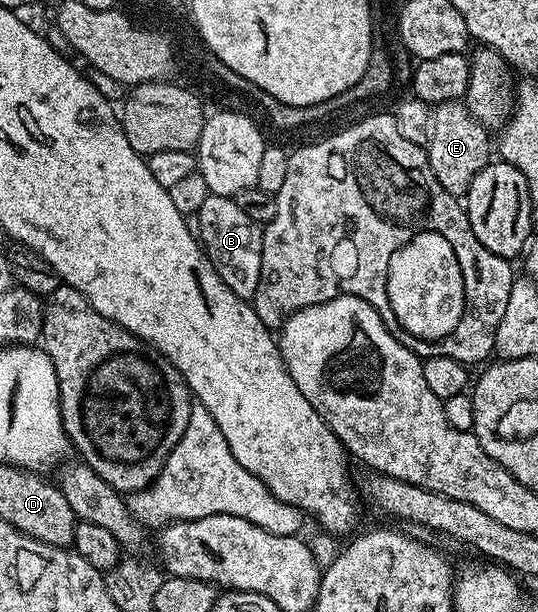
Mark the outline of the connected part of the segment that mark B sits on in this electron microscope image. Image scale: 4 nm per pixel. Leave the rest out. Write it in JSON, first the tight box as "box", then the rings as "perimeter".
{"box":[196,194,263,300],"perimeter":[[[210,194],[196,215],[196,237],[208,260],[216,268],[220,280],[224,280],[224,284],[228,284],[236,296],[250,300],[260,280],[263,227],[256,222],[248,224],[248,219],[250,217],[238,207],[235,199]]]}

